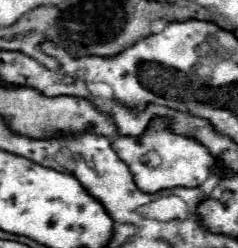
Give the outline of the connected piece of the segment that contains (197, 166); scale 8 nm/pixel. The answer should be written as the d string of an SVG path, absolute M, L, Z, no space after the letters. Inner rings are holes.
M150 124L136 138L134 136L120 136L118 134L112 140L112 148L134 170L132 174L136 178L136 186L140 186L140 190L144 190L144 192L158 192L158 190L174 188L174 186L186 186L186 188L200 186L200 184L204 184L210 178L210 174L214 172L214 164L216 164L216 158L210 154L210 150L204 144L200 144L194 138L176 134L166 124ZM148 152L156 152L162 158L160 166L148 168L142 162L142 156L148 154Z

